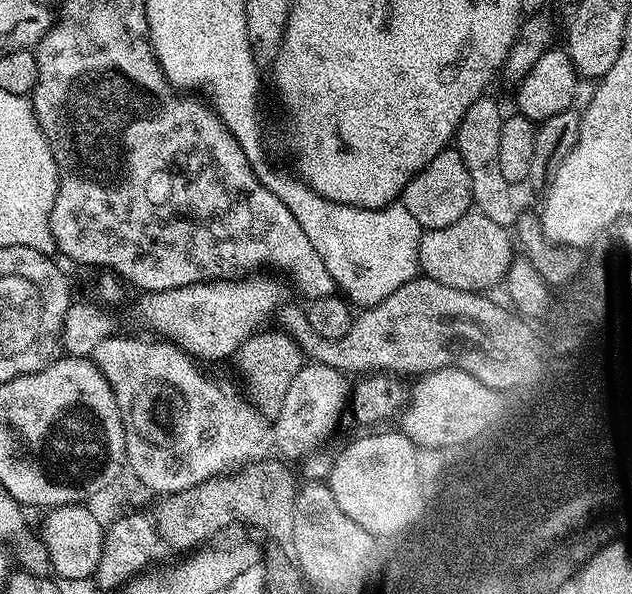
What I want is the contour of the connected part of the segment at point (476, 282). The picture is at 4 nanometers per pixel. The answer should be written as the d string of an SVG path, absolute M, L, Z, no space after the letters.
M470 210L458 222L450 222L450 226L429 228L420 237L420 272L432 280L442 282L446 286L454 286L458 290L483 293L484 288L492 288L505 279L508 267L514 259L513 241L509 231L499 224L490 221L480 211Z

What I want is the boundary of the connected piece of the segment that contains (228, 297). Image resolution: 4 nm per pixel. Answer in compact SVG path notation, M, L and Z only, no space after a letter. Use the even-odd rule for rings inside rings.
M245 274L230 280L204 280L200 284L178 286L177 288L161 288L148 290L136 304L136 312L140 320L148 328L157 332L157 337L176 345L192 358L202 360L224 360L235 357L238 346L246 342L256 332L265 327L268 319L279 313L284 300L284 288L272 276L264 274Z

